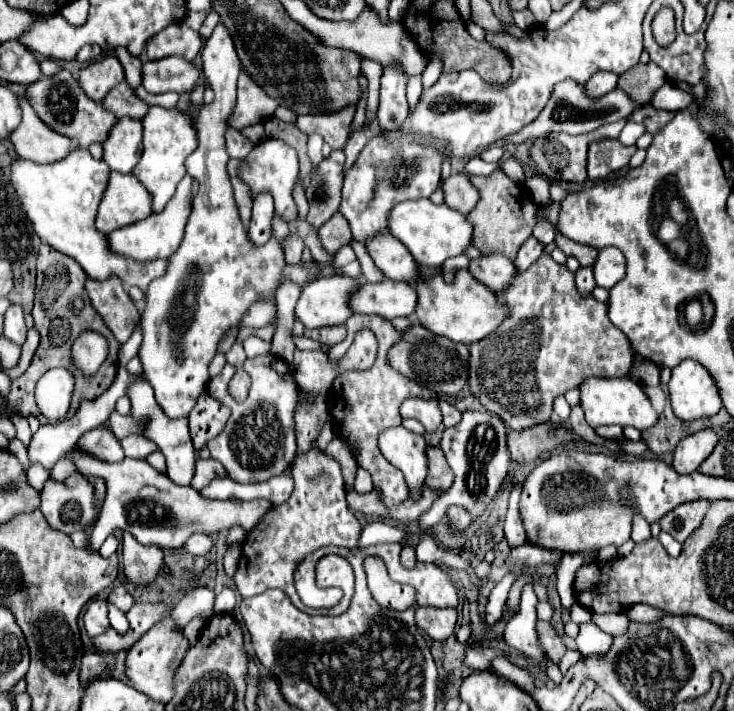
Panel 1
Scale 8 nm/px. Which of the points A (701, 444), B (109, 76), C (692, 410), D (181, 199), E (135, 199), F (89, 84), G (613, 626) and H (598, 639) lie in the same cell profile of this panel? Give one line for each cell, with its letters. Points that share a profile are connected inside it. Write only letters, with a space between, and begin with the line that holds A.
A
B F
C
D
E
G
H

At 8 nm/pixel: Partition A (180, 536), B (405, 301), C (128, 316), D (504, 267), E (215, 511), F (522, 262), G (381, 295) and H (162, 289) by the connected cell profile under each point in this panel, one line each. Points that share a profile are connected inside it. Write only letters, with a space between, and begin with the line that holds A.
A E
B G
C
D
F
H

